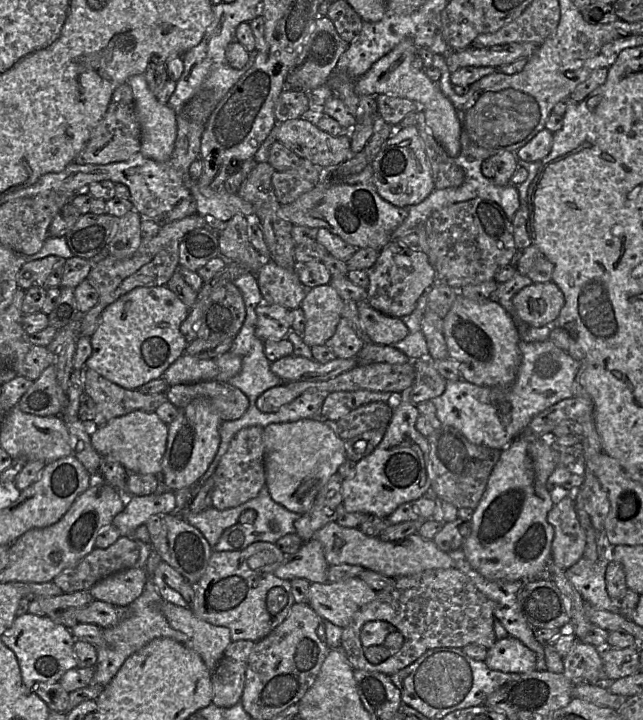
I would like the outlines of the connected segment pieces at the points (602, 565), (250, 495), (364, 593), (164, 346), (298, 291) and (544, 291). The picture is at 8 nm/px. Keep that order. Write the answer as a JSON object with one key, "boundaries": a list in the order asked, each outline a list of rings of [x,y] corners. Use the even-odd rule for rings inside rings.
{"boundaries":[[[[605,542],[604,550],[599,548],[599,559],[596,562],[581,557],[575,565],[565,570],[565,575],[587,604],[622,615],[619,602],[611,599],[606,589],[605,572],[611,561],[610,548]]],[[[250,426],[238,431],[231,440],[212,475],[214,480],[212,506],[214,508],[224,510],[239,506],[255,498],[266,485],[263,431],[264,428],[261,426]]],[[[354,577],[339,582],[310,583],[308,605],[323,621],[329,621],[341,628],[345,628],[352,620],[354,614],[375,597],[375,590],[359,577]]],[[[166,285],[137,287],[110,304],[101,314],[97,328],[91,335],[92,354],[85,366],[107,380],[130,390],[162,378],[165,370],[182,354],[188,342],[180,331],[190,309]]],[[[269,259],[265,260],[256,277],[264,303],[277,304],[289,310],[301,307],[307,289],[296,269],[288,270]]],[[[552,281],[531,283],[516,293],[512,299],[519,318],[530,327],[552,325],[563,305],[564,295]]]]}

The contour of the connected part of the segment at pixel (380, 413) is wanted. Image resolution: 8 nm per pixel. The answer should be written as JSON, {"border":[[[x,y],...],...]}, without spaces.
{"border":[[[370,402],[362,405],[334,423],[337,435],[347,441],[367,431],[388,426],[394,412],[391,404]]]}

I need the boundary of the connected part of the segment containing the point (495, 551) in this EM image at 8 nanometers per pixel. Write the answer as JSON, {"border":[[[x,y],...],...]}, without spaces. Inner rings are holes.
{"border":[[[520,434],[502,450],[494,467],[482,499],[470,520],[470,532],[462,549],[471,567],[488,580],[529,581],[536,580],[547,570],[551,561],[553,527],[547,521],[556,496],[548,491],[546,482],[558,462],[558,450],[551,437],[534,437]]]}

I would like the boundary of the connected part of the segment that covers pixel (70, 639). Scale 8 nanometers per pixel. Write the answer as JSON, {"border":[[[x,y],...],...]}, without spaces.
{"border":[[[32,613],[17,615],[12,626],[3,633],[1,638],[3,643],[14,652],[19,663],[22,681],[28,688],[33,688],[40,682],[58,682],[68,670],[78,665],[73,647],[76,639],[70,629],[48,616],[39,617]]]}

